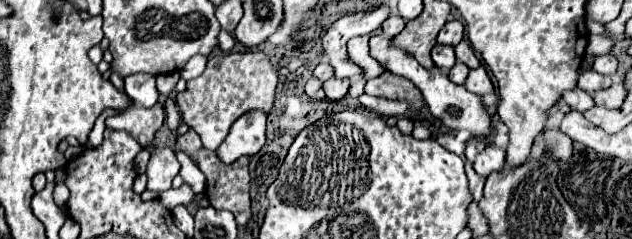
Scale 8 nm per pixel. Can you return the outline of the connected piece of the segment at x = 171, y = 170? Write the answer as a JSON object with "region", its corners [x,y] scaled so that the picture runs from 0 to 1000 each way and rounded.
{"region":[[[244,615],[237,632],[237,674],[231,690],[231,741],[234,741],[234,799],[247,799],[256,808],[263,791],[269,791],[272,749],[278,741],[285,707],[285,682],[278,665],[275,623],[269,615]]]}

